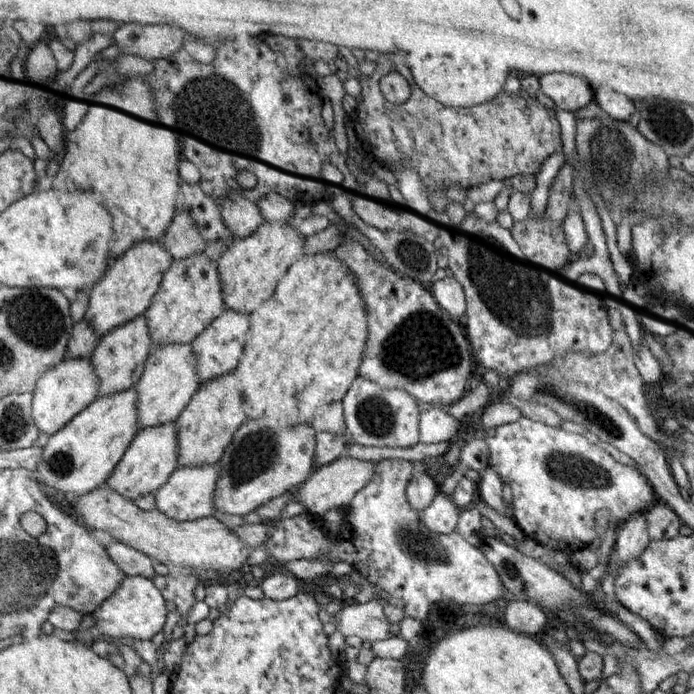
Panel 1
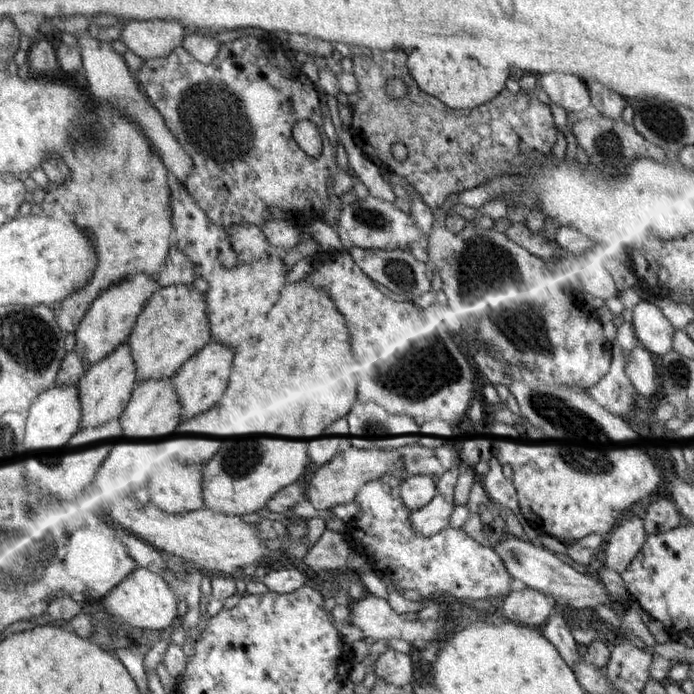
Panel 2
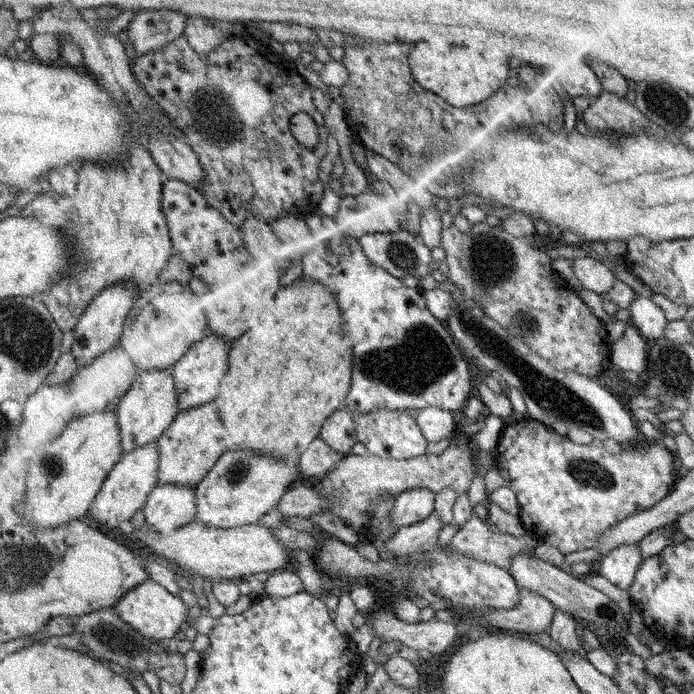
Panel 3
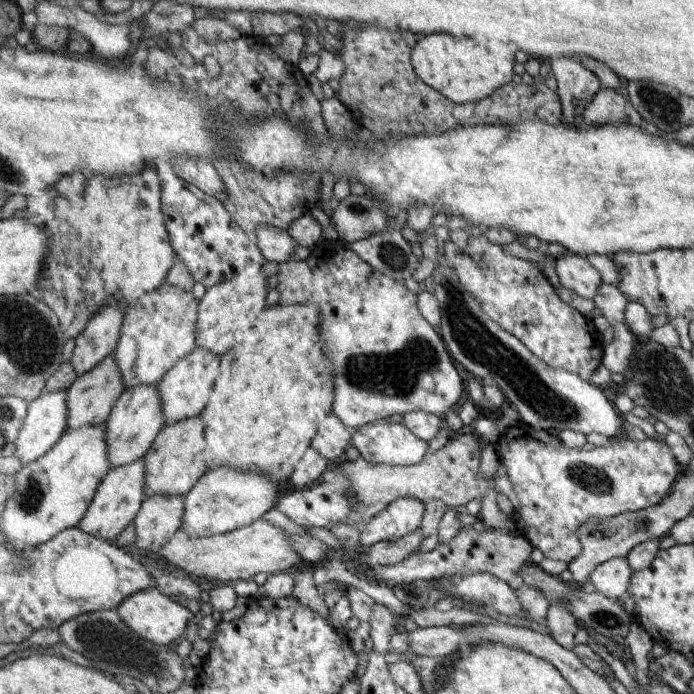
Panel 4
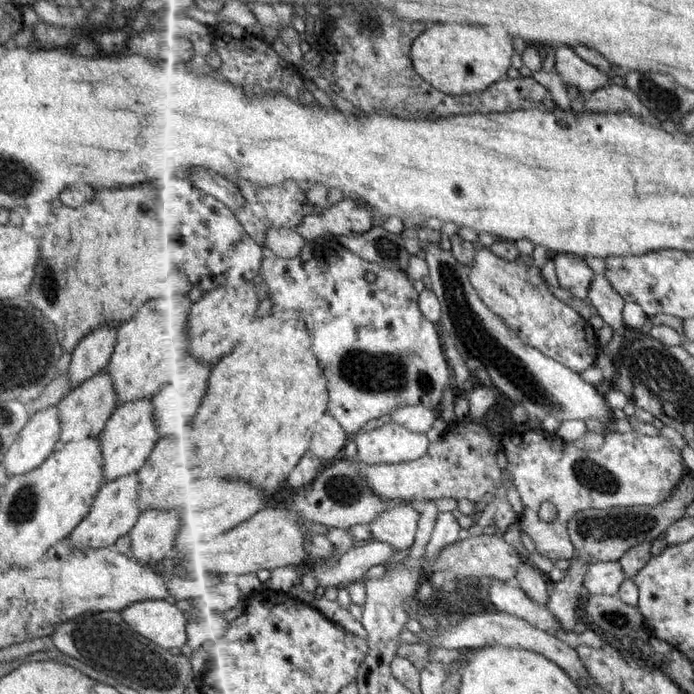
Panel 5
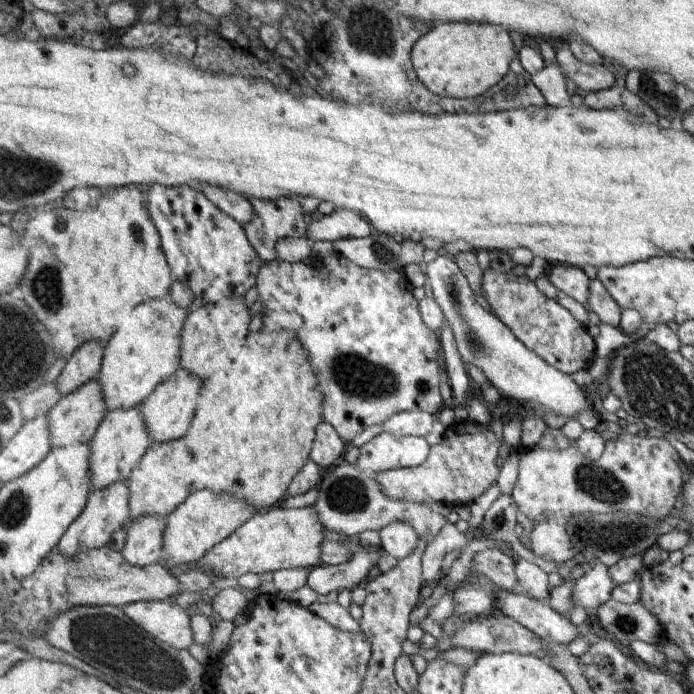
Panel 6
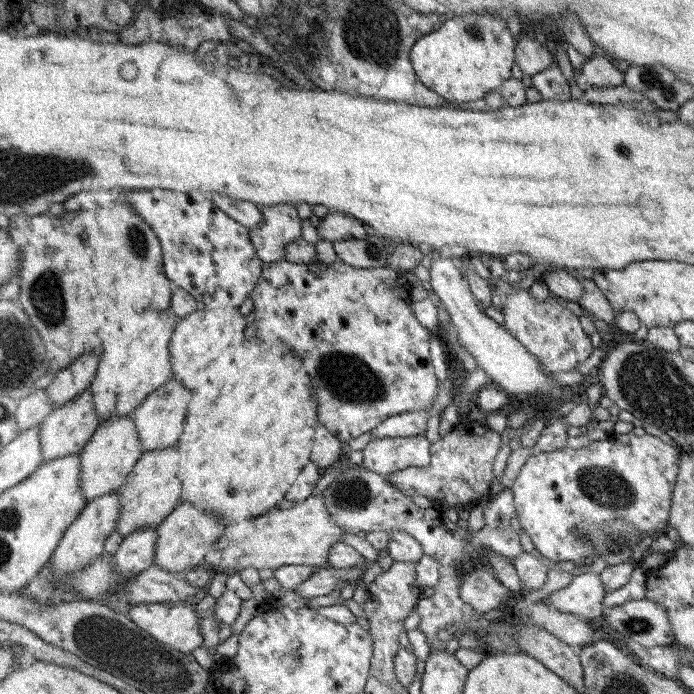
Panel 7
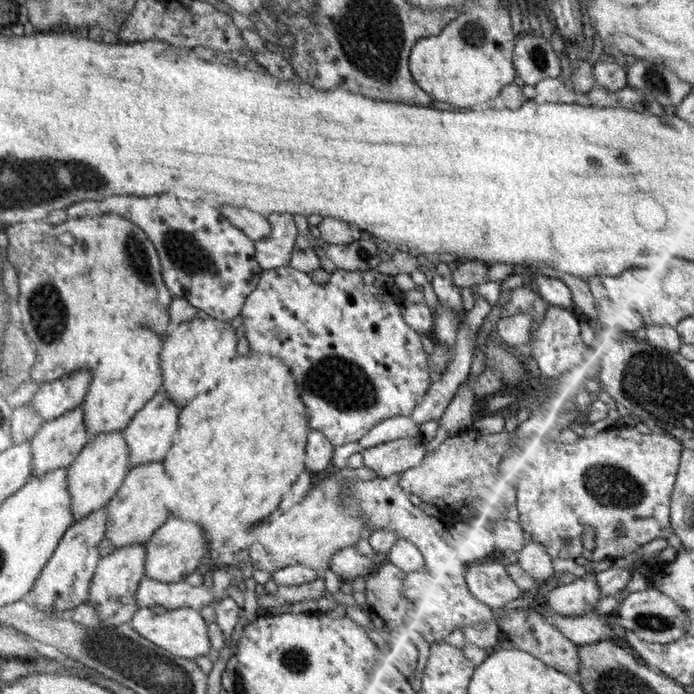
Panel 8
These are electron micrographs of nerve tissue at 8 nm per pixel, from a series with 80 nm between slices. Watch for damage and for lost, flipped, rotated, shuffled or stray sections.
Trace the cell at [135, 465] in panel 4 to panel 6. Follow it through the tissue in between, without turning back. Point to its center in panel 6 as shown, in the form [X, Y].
[108, 510]

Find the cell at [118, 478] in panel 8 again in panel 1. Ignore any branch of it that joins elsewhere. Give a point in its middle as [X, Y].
[172, 378]

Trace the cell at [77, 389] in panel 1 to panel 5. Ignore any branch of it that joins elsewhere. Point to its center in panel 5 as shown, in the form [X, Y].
[42, 436]

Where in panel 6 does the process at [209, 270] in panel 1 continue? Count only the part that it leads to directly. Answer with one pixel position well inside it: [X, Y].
[147, 350]

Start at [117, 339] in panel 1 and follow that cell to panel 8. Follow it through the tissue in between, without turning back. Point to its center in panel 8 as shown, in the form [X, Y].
[57, 445]

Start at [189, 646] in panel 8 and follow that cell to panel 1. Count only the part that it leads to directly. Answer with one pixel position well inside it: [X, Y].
[137, 610]

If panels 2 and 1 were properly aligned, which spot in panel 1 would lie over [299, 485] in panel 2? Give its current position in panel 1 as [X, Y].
[298, 490]

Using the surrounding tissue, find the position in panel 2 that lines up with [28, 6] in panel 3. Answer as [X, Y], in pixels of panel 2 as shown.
[30, 10]

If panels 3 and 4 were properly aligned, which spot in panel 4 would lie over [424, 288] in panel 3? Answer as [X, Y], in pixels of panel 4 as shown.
[419, 291]

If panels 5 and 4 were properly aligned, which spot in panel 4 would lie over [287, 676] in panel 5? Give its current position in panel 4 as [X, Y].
[287, 680]

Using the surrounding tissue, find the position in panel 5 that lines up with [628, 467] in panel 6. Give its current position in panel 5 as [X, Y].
[628, 463]

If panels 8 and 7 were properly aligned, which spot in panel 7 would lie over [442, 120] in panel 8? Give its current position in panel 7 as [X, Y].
[444, 116]

